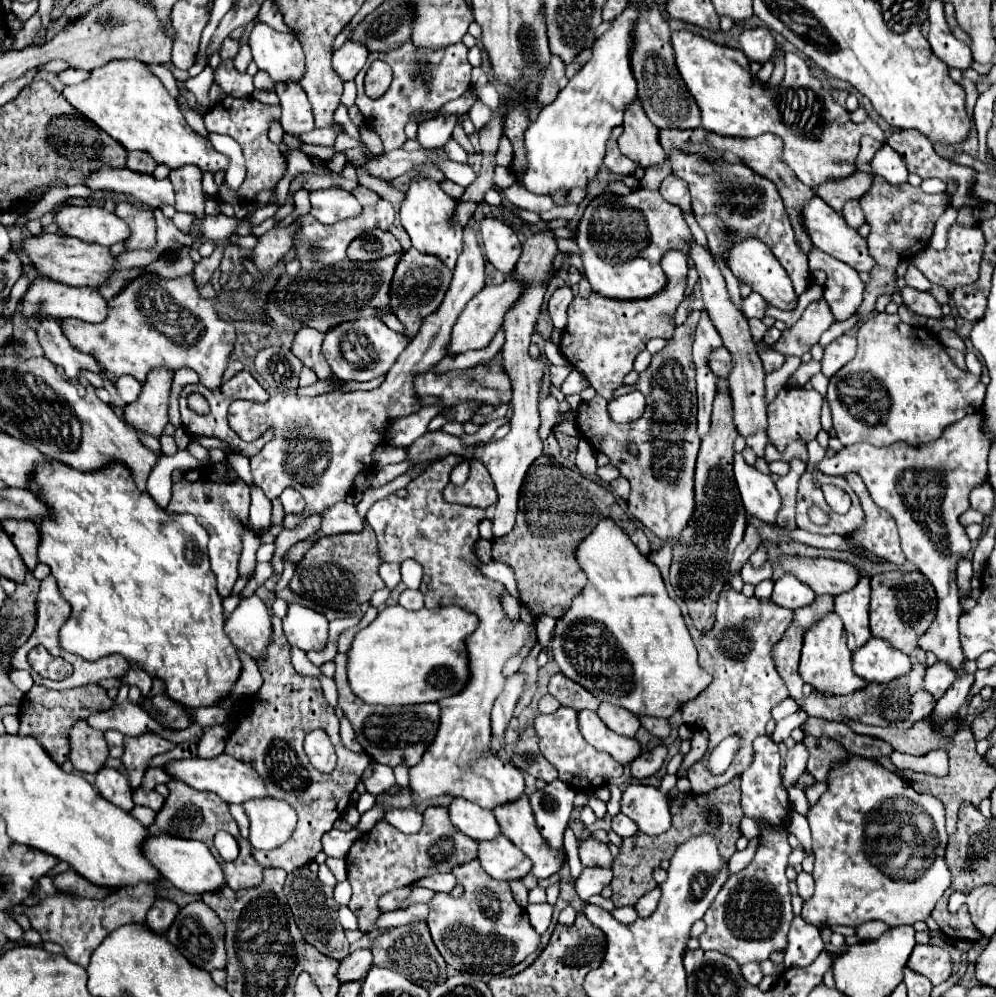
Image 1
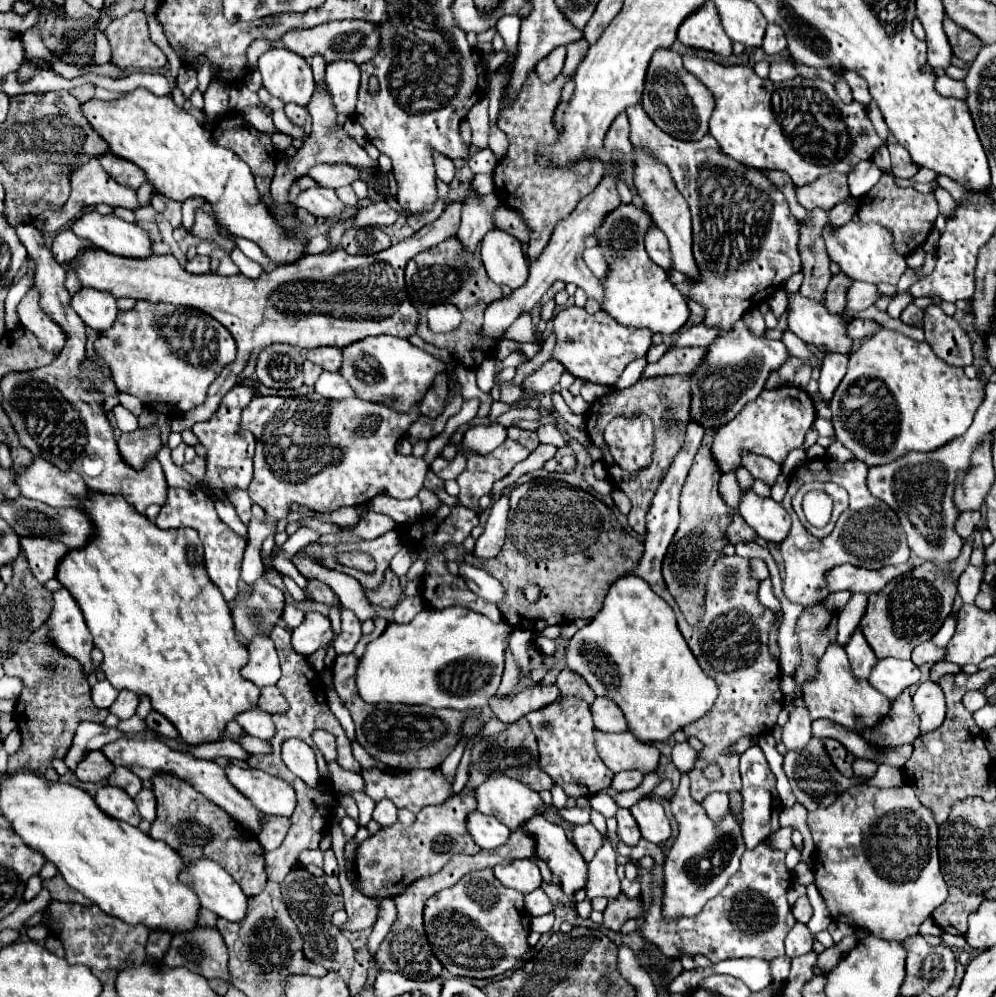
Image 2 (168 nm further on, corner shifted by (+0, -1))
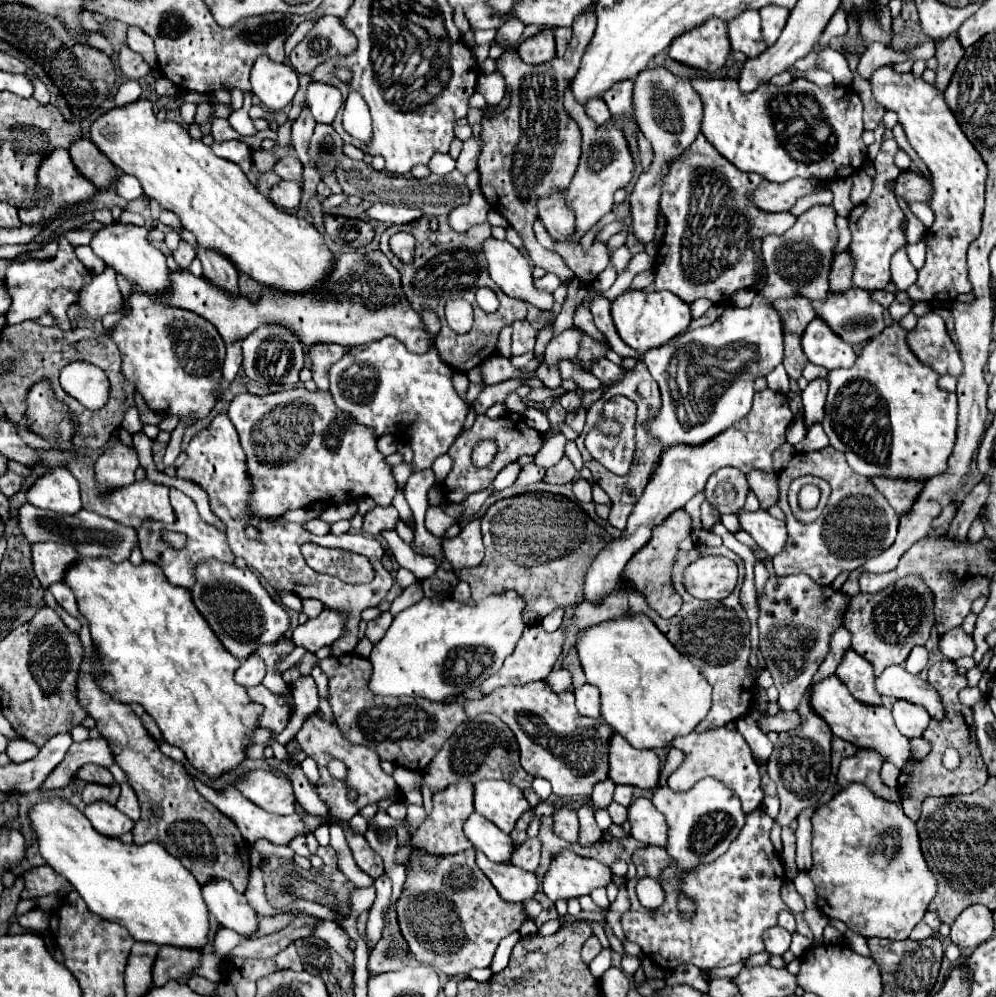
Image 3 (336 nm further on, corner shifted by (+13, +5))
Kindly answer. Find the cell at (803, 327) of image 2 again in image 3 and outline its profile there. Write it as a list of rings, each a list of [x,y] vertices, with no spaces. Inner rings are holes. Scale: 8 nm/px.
[[[813,318],[813,322],[805,328],[801,342],[809,362],[827,370],[851,368],[851,364],[855,364],[857,360],[853,346],[839,340],[839,336],[835,336],[831,328],[819,318]]]

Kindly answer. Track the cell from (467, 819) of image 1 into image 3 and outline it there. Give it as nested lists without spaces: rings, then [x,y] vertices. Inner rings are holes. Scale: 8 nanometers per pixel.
[[[473,812],[465,822],[465,836],[473,842],[477,850],[481,850],[489,860],[509,864],[515,852],[515,844],[509,834],[501,832],[495,824]]]

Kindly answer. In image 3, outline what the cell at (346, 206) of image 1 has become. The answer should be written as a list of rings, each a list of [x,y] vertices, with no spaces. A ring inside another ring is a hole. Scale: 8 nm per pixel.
[[[277,182],[267,196],[275,206],[285,208],[285,210],[293,210],[299,206],[301,200],[301,188],[295,182]]]

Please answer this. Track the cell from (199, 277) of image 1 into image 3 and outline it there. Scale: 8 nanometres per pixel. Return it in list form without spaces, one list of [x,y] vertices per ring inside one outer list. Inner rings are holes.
[[[181,240],[181,242],[179,242],[179,248],[173,252],[173,258],[177,260],[177,264],[179,264],[181,268],[189,268],[191,260],[195,258],[195,254],[197,254],[197,250],[195,250],[191,244],[187,244],[185,240]]]

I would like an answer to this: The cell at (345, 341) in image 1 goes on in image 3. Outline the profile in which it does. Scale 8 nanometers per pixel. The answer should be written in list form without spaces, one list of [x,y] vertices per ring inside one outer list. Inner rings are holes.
[[[393,336],[365,346],[353,346],[349,354],[331,364],[327,376],[337,408],[357,424],[371,428],[375,438],[385,434],[399,438],[407,432],[405,438],[413,450],[413,472],[431,468],[435,458],[447,454],[469,414],[469,406],[453,388],[453,368],[439,352],[433,348],[421,356],[411,354]]]

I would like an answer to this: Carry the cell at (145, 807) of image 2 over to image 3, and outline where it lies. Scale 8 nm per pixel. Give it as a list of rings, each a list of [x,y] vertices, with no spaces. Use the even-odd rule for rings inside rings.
[[[127,782],[121,784],[121,796],[119,796],[115,808],[119,808],[119,810],[121,810],[125,816],[129,816],[133,822],[139,820],[139,802],[137,802],[137,796],[135,796],[133,788],[131,788]]]

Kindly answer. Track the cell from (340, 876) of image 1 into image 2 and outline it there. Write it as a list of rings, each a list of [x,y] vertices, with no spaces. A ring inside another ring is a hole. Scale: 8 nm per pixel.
[[[326,850],[326,852],[324,852],[324,872],[326,872],[328,876],[338,876],[338,874],[340,874],[340,870],[338,870],[338,860],[336,860],[336,856],[334,856],[332,850]]]

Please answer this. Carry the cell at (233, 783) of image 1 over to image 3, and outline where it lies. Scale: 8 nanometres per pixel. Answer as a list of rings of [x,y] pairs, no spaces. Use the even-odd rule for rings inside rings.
[[[253,770],[237,782],[239,792],[259,808],[273,814],[293,814],[295,796],[289,778],[265,770]]]

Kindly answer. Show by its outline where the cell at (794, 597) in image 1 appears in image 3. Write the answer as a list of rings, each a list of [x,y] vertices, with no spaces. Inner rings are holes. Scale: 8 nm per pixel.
[[[831,446],[817,452],[795,454],[787,470],[779,474],[779,492],[781,492],[779,508],[787,516],[787,532],[789,532],[785,550],[773,558],[775,572],[779,576],[803,572],[813,580],[817,580],[819,584],[831,584],[841,572],[845,570],[851,572],[863,566],[869,558],[877,556],[881,550],[889,548],[895,542],[897,526],[899,526],[897,512],[871,484],[871,478],[863,478],[855,474],[849,468],[843,452]],[[807,474],[819,476],[831,484],[831,500],[825,506],[823,514],[811,524],[803,524],[795,520],[787,502],[787,492],[791,482],[797,476],[807,476]]]

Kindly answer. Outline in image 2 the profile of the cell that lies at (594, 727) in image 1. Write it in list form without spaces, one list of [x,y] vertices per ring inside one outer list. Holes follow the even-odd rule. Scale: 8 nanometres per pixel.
[[[594,730],[594,742],[602,762],[616,774],[622,770],[640,770],[648,774],[656,770],[660,760],[658,748],[640,742],[632,732],[606,734]]]

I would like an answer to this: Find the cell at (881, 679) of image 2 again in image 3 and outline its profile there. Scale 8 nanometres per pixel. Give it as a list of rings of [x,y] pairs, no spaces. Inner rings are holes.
[[[889,666],[877,680],[877,692],[895,700],[907,700],[911,704],[921,704],[933,720],[943,720],[943,702],[939,692],[919,676],[903,670],[903,666]]]

